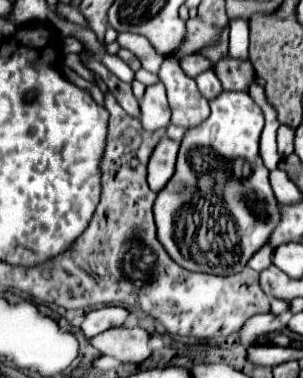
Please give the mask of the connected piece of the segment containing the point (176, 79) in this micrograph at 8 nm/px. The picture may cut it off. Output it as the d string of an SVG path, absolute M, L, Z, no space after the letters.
M167 56L157 72L159 80L167 88L167 98L171 106L171 122L183 128L191 128L201 124L209 116L209 104L199 94L195 80L191 80L183 68L179 68L179 60Z

